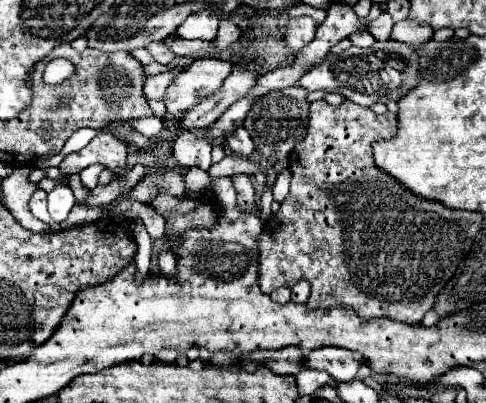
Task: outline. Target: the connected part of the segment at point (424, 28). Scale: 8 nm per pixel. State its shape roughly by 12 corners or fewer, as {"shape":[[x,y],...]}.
{"shape":[[395,22],[389,40],[409,46],[429,42],[431,26]]}

